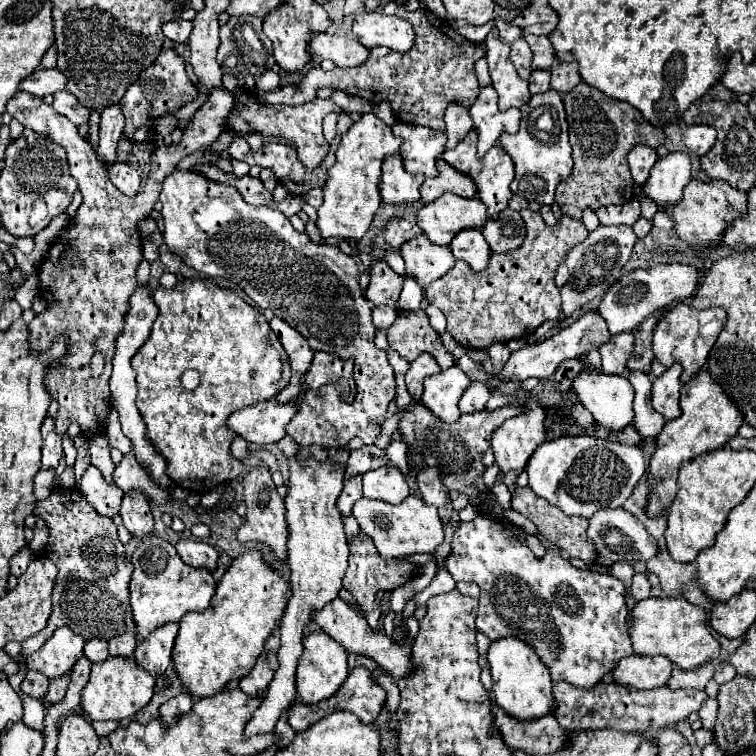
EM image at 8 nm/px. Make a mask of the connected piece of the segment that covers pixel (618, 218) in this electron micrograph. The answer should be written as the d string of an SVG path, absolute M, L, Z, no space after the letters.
M631 200L625 206L599 208L597 216L599 216L601 224L633 224L639 218L639 202Z

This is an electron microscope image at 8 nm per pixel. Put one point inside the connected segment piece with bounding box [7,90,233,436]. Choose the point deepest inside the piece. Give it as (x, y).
(87, 278)

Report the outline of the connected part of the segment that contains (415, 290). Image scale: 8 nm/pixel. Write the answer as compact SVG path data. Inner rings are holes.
M405 278L403 292L401 292L401 298L399 298L399 308L401 310L419 310L421 300L423 300L421 286L417 282L411 282L411 280Z

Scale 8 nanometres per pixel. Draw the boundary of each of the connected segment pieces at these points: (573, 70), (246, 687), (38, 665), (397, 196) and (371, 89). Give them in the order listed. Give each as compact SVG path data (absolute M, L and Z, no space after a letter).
M559 64L551 70L551 90L559 94L571 92L579 82L581 82L581 76L575 64Z
M273 652L271 654L261 654L255 668L251 670L251 674L247 678L241 678L239 688L249 696L257 696L259 692L267 690L267 686L273 680L273 674L275 674L277 668L279 668L277 654L273 654Z
M61 626L37 652L27 658L27 668L37 670L47 678L63 676L83 656L83 646L83 636L77 636L67 626Z
M401 156L387 158L383 164L379 192L381 200L387 204L405 204L419 200L419 186L423 184L423 176L413 176L401 168Z
M387 2L383 10L385 14L397 14L399 18L405 18L415 28L415 46L409 52L401 54L377 46L371 50L371 56L363 66L333 68L331 72L325 72L323 68L311 68L303 76L303 82L297 88L285 86L271 92L261 92L257 88L251 88L251 94L255 94L265 104L305 104L317 96L319 88L333 86L335 90L341 90L345 94L365 98L371 104L387 100L391 104L397 122L421 124L429 126L435 132L443 132L445 130L443 114L449 104L459 104L463 108L469 108L477 100L481 88L476 76L475 63L484 57L484 45L463 38L445 20L437 18L427 8L407 12L395 2Z

